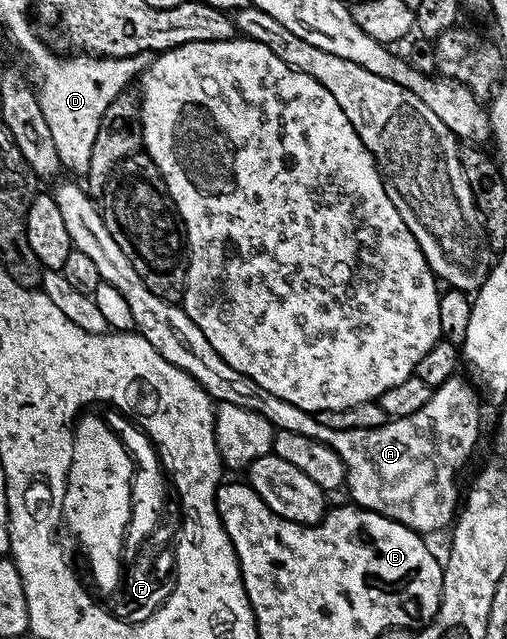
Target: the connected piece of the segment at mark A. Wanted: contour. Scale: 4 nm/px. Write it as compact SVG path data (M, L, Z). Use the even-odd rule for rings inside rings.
M62 183L52 191L56 205L60 205L60 214L64 216L64 226L68 229L73 250L84 253L84 257L89 257L95 263L96 270L100 272L102 282L112 285L112 289L118 290L123 295L124 301L128 301L128 305L132 308L134 331L144 336L148 345L152 345L152 349L156 349L156 353L160 353L164 361L176 365L176 369L184 369L184 373L191 375L208 392L211 399L240 405L240 409L252 409L252 413L260 413L260 417L264 417L279 431L304 433L304 437L312 437L331 447L346 466L345 490L350 490L350 495L354 498L351 500L365 511L380 513L419 533L442 530L445 532L453 524L460 507L458 470L469 461L470 454L478 443L478 434L482 431L483 404L480 402L476 387L474 392L473 385L468 380L462 379L463 377L444 381L444 385L433 388L431 399L422 409L418 409L411 416L391 418L383 427L376 429L344 429L337 425L329 427L328 424L321 423L318 420L321 418L315 412L300 409L276 397L276 393L268 393L268 389L260 389L260 385L244 377L244 373L236 373L236 369L232 369L232 365L228 365L228 361L224 361L224 357L220 357L220 353L212 349L208 337L200 333L200 325L196 325L196 321L188 317L183 307L178 303L169 303L164 297L152 293L152 289L144 285L144 277L140 277L140 273L136 273L136 269L132 266L132 261L128 261L124 249L120 249L120 245L116 245L115 239L112 238L112 233L108 233L108 225L102 220L99 204L95 200L93 203L89 199L91 196L87 188L82 187L77 187L74 183Z

